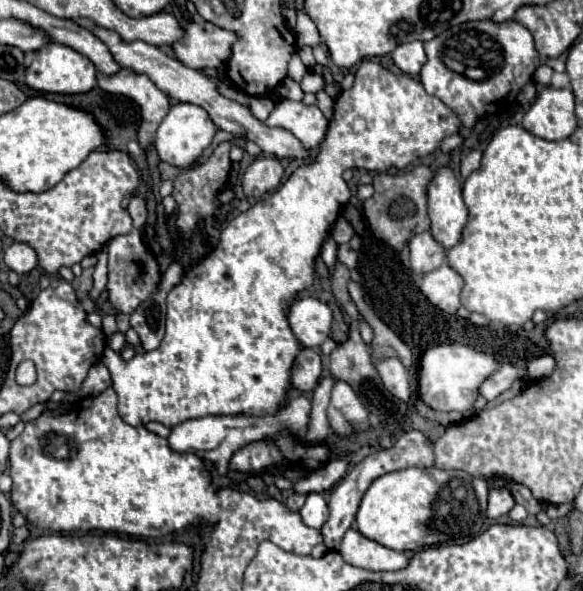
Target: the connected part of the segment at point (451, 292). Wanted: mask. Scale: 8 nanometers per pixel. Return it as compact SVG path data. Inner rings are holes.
M442 264L440 268L422 276L420 290L442 312L456 314L456 310L460 308L462 286L462 278L448 264Z

